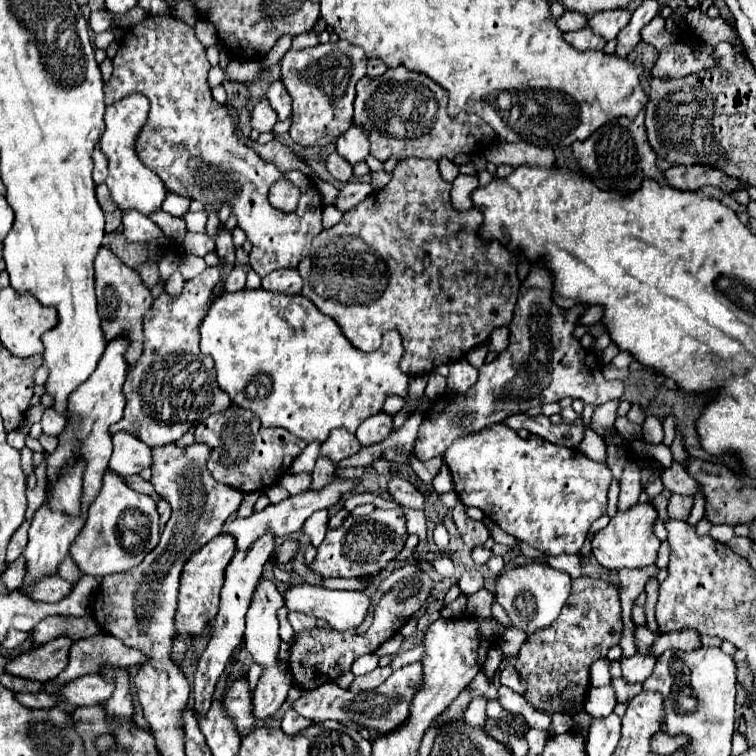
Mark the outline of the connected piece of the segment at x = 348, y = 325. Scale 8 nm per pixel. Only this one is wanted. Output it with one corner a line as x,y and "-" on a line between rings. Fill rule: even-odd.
414,157
402,159
394,167
392,181
358,203
352,211
344,213
338,225
322,229
322,233
314,237
316,253
304,257
298,265
298,273
306,283
302,295
322,313
330,315
356,349
378,349
382,333
398,329
406,349
402,371
408,375
434,371
444,363
462,359
470,347
482,345
492,329
510,323
518,297
520,281
516,257
506,251
506,245
500,241
482,239
480,229
484,225
484,215
478,209
456,211
450,205
448,193
450,183
440,177
436,161
-
320,257
330,257
330,265
318,267
322,261
328,261

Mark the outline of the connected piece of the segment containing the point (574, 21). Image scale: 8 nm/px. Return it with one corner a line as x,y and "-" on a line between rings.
566,11
560,19
558,19
558,27
566,33
566,31
580,31
584,27
588,27
588,17
586,15
578,15
574,11

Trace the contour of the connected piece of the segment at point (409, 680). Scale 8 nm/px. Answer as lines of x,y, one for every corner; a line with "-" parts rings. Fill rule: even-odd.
410,663
410,665
394,671
386,679
386,683
382,683
380,687
370,689
370,691
360,691
360,693
346,691
346,689
338,687
336,683
326,683
322,687
316,687
314,691
304,691
300,695
300,699
294,703
294,709
302,717
306,717
314,723
334,719
340,723
358,723
366,729
376,729
378,733
388,733
394,727
398,727
398,723
402,723
402,719
406,719
408,705
410,705
414,687
418,687
420,675
422,675
420,663

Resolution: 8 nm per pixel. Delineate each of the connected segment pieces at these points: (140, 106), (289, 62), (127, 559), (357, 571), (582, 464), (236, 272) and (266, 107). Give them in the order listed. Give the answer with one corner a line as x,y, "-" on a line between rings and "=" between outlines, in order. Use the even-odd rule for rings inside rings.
134,93
134,95
126,95
124,99
108,105
106,109
106,131
100,139
100,151
108,157
108,179
106,185
110,189
110,197
112,201
118,205
118,209
122,213
128,213
132,209
136,209
138,213
150,217
152,213
160,211
162,201
166,197
166,189
162,185
162,181
158,179
158,175
154,171
150,171
138,155
138,135
142,131
142,127
146,125
148,119
148,111
150,111
150,101
146,95
142,93
=
346,41
316,45
302,51
288,51
282,61
282,83
292,97
290,137
298,145
336,143
352,127
352,103
356,83
366,75
366,53
=
106,469
100,493
88,507
88,519
82,527
82,535
78,535
70,551
82,573
104,577
136,567
146,557
146,551
156,547
158,535
160,527
154,499
150,495
136,493
118,473
=
402,507
384,511
374,509
370,515
356,521
348,517
340,527
328,529
322,545
318,547
316,559
308,565
308,569
320,577
364,577
380,573
388,561
392,561
402,549
408,539
406,519
=
504,423
488,425
482,431
464,435
456,439
444,455
446,465
452,471
454,491
458,497
472,507
480,507
486,517
500,525
506,533
520,541
526,541
544,555
576,555
580,553
590,525
606,513
608,487
612,473
604,463
592,461
576,449
554,445
540,435
530,435
522,439
516,431
=
234,267
230,271
230,275
226,277
226,283
224,283
224,289
228,293
234,293
234,291
240,291
246,287
246,271
242,267
=
262,99
260,103
254,105
254,109
252,109
252,129
260,131
260,133
272,131
276,121
278,121
278,117
274,115
274,109
270,107
270,103
266,99

